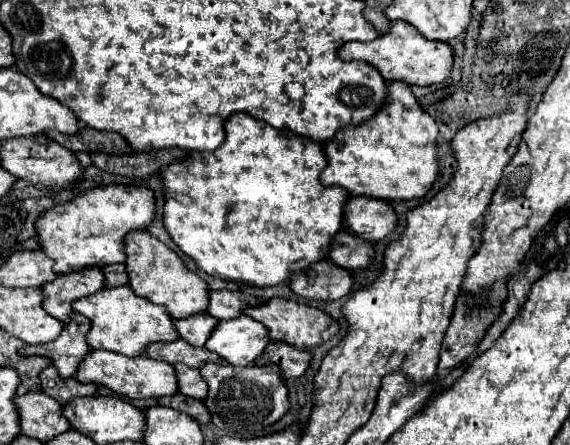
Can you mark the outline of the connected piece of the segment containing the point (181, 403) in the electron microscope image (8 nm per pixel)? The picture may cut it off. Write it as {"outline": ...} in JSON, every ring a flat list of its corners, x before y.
{"outline":[[174,395,170,399,160,399,158,403,160,405,168,405,172,409,178,409,178,411,184,411,184,413,190,413,200,425,210,423,210,413,208,413,204,401,196,401,196,399,184,397,184,395]]}

